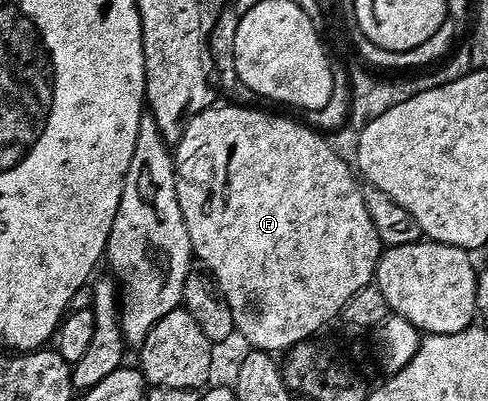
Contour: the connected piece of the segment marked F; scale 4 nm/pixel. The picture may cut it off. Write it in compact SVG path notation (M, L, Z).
M215 105L193 115L186 123L184 133L177 146L198 147L187 153L176 167L174 180L176 193L180 201L180 213L184 213L184 225L188 225L188 237L193 258L205 270L213 275L218 288L228 301L228 309L232 309L234 330L250 342L251 348L271 353L282 353L297 343L305 343L321 329L325 323L337 320L341 316L344 305L352 293L371 286L378 270L378 258L383 253L383 245L376 233L376 225L372 225L372 217L368 217L366 202L362 196L363 188L358 187L359 180L355 172L321 139L319 132L305 122L293 123L282 115L269 115L266 111L253 111L250 105Z

